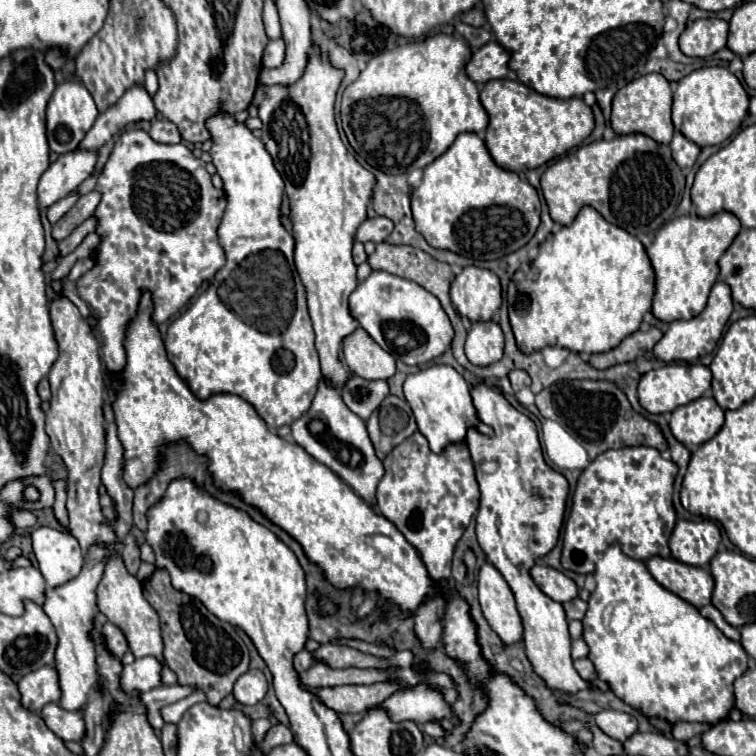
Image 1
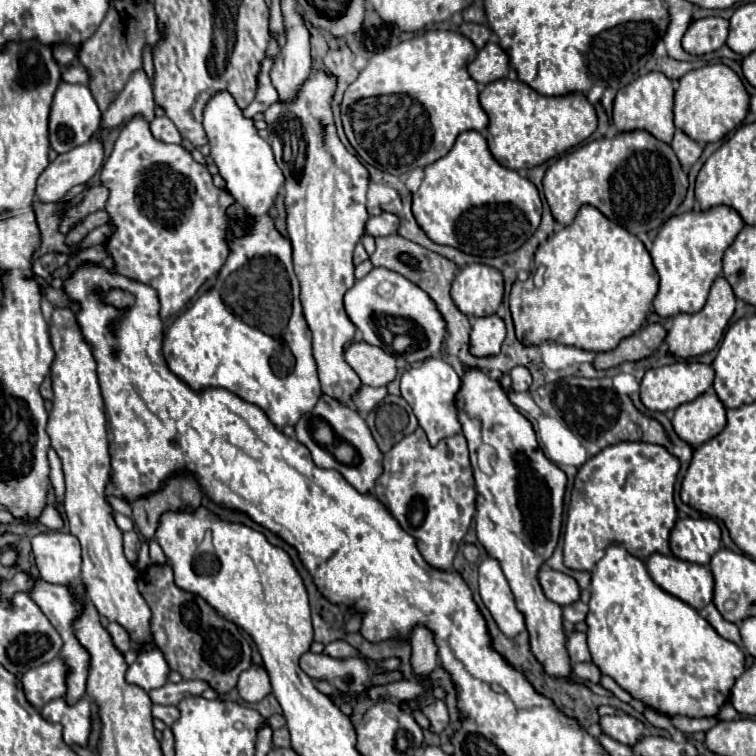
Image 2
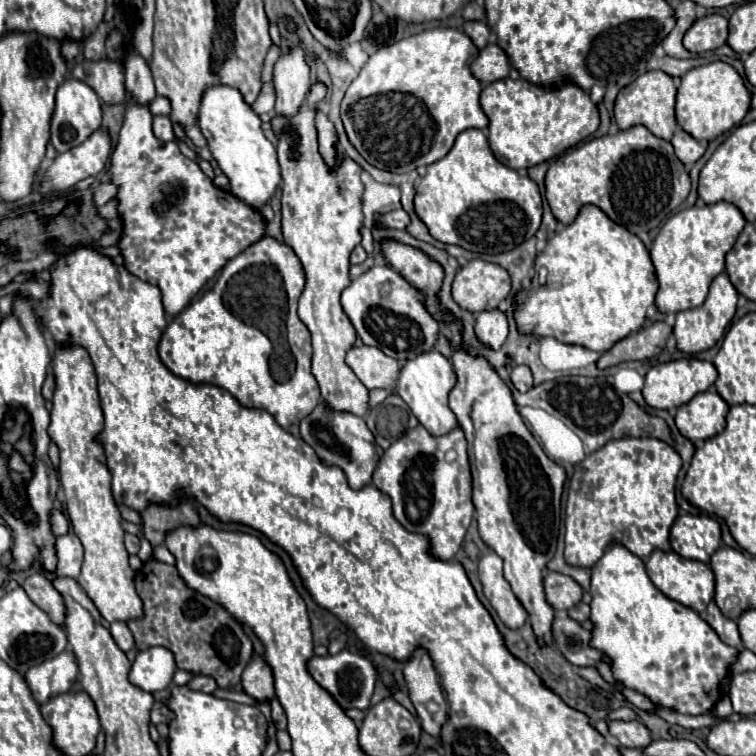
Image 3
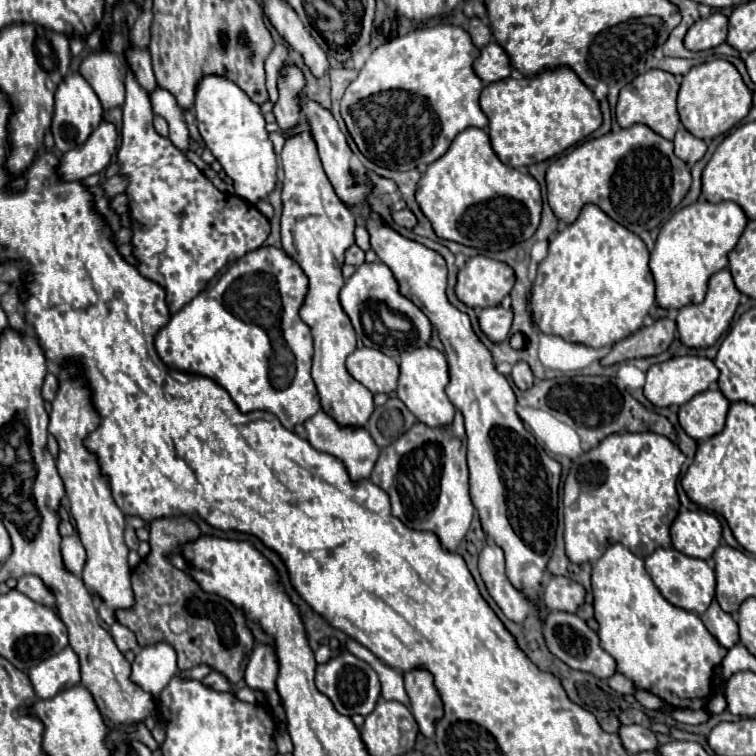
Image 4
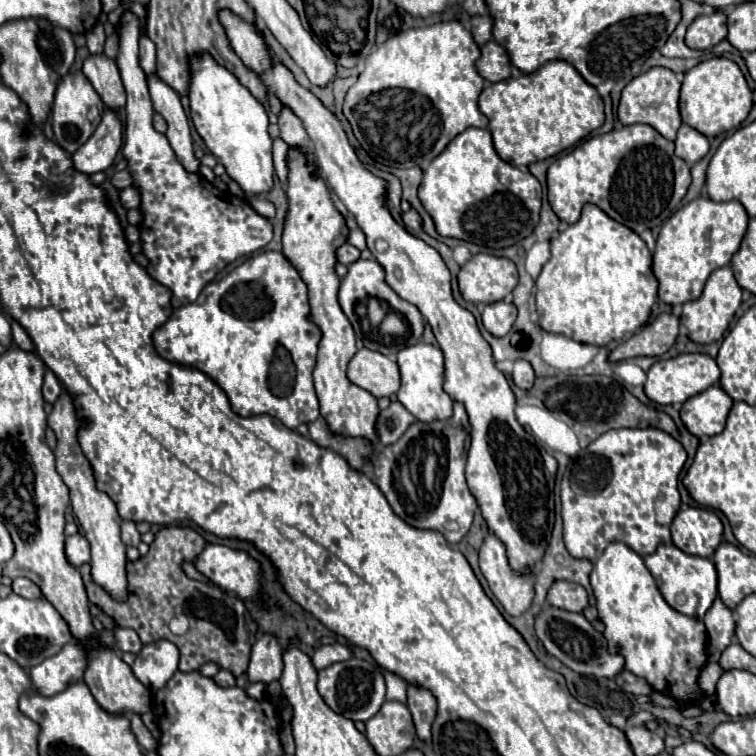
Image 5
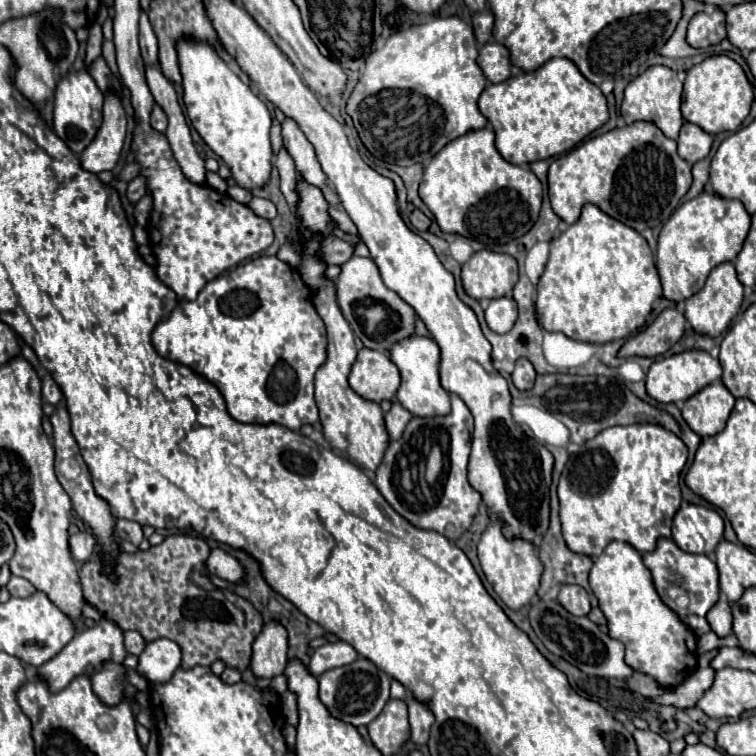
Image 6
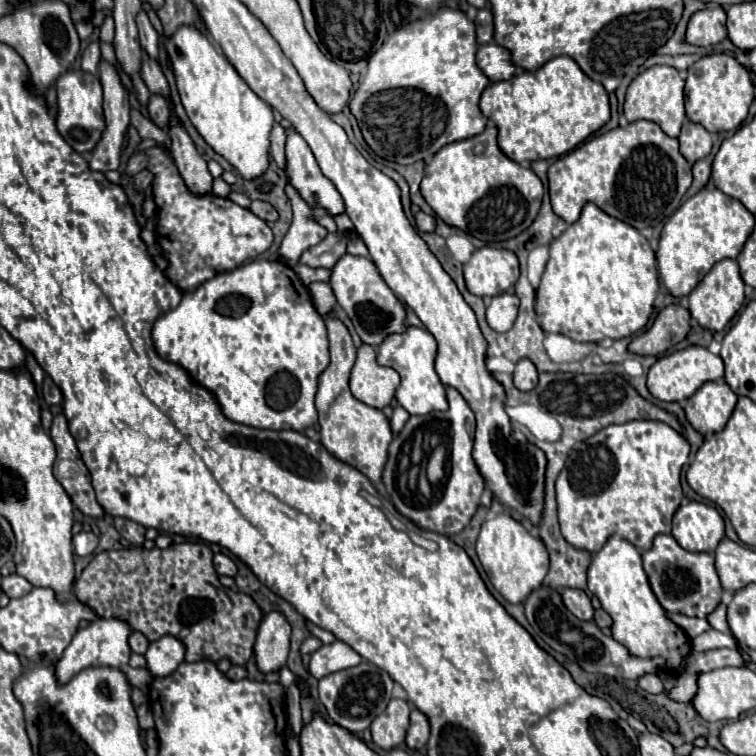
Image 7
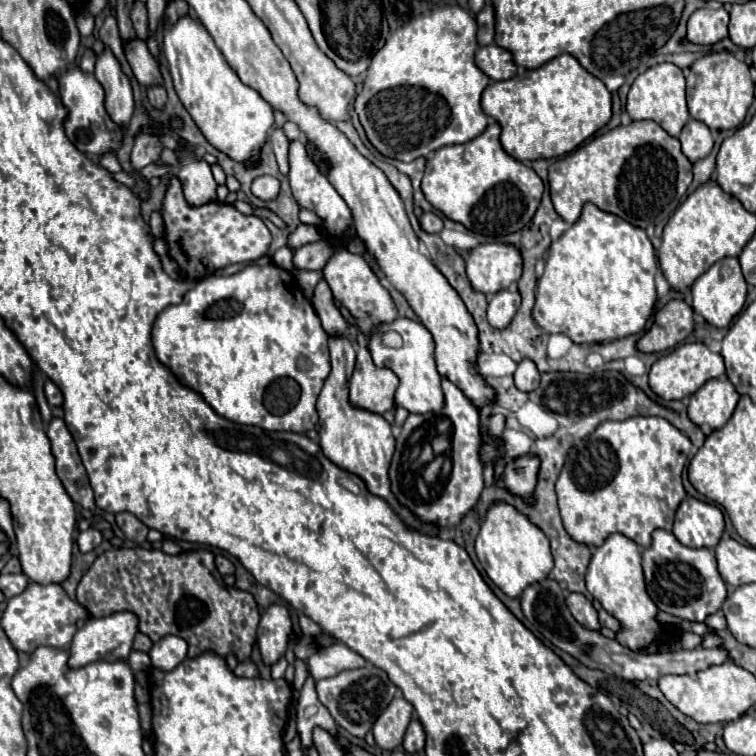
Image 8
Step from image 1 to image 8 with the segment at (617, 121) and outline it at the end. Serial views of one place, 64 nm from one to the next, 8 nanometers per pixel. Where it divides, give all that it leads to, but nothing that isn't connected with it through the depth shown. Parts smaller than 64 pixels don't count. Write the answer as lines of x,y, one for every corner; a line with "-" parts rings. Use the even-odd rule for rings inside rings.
656,64
642,72
630,92
628,92
628,104
626,110
632,120
654,120
658,122
670,136
678,136
684,128
684,124
690,120
688,108
686,108
686,80
682,70
676,64

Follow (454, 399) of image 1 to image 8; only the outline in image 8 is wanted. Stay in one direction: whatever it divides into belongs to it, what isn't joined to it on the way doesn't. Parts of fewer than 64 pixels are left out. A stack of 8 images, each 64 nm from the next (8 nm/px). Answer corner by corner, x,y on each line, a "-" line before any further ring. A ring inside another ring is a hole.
396,318
390,324
383,324
382,330
396,330
400,332
400,336
404,338
404,346
400,350
390,350
386,346
382,346
380,335
371,334
368,337
368,350
374,358
376,366
384,366
390,368
398,378
400,378
400,386
396,388
396,406
406,408
408,412
414,414
426,414
426,412
434,412
440,410
444,404
444,396
442,396
442,388
440,388
440,374
436,372
436,362
434,362
434,340
432,334
416,320
410,318

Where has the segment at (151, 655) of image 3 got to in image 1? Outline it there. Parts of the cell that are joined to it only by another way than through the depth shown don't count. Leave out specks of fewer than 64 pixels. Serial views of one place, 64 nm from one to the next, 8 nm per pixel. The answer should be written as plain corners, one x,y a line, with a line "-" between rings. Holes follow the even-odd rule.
154,656
136,658
132,664
124,666
120,686
124,692
148,692
156,686
162,686
162,662

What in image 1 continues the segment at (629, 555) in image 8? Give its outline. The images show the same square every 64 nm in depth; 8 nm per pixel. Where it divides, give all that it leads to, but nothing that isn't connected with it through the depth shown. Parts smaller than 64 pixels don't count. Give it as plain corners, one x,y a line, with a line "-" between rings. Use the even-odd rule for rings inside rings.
618,544
610,546
596,562
594,580
596,590
588,600
588,612
582,624
584,640
590,648
588,658
596,666
598,678
606,680
618,698
640,710
646,718
660,716
672,724
680,720
710,724
724,720
734,706
732,684
748,670
748,656
744,654
742,658
742,644
728,640
692,604
662,588
650,576
646,564
626,556

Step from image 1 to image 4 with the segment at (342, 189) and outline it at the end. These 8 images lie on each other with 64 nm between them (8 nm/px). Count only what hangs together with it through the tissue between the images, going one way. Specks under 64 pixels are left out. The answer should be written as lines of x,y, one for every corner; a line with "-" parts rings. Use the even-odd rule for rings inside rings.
306,120
298,124
296,132
300,134
288,138
280,154
284,166
282,250
300,264
310,280
300,316
312,328
314,336
316,352
312,360
312,378
320,396
322,410
328,412
328,416
332,416
336,424
366,428
368,416
372,416
374,412
374,396
346,370
346,358
356,350
356,336
346,312
338,302
338,292
344,286
340,268
344,264
344,250
354,244
356,218
334,194
334,188
322,170
316,144
310,138

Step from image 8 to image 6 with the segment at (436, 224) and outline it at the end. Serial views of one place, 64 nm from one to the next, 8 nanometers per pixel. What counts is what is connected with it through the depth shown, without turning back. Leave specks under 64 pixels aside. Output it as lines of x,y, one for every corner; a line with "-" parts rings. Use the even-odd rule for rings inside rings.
414,210
414,212
410,214
410,222
412,222
412,226
414,226
418,232
430,228
430,218
428,218
424,212
420,212
420,210

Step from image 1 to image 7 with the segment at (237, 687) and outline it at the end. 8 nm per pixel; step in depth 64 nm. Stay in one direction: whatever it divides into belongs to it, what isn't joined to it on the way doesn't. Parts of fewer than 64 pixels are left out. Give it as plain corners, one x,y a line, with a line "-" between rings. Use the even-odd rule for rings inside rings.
278,610
268,612
260,622
254,644
258,668
262,672
272,672
282,668
286,664
288,646
290,646
290,624
286,616

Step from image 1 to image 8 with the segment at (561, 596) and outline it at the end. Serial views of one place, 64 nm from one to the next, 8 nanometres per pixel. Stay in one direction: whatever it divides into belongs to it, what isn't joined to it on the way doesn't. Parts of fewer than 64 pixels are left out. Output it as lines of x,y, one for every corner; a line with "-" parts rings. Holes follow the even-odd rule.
570,594
566,598
566,606
572,612
572,616
578,620
578,624
584,624
584,628
588,628
588,630
600,630
598,612
594,610
594,606
588,598
584,598
582,594

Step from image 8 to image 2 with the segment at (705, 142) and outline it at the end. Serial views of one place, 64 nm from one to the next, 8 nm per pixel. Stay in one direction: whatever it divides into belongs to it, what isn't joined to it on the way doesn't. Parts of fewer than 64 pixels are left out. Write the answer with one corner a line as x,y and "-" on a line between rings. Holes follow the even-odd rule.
676,130
674,140
672,140
670,146
674,148
674,152
676,152
676,156
678,156
682,168
684,168
686,172
692,168
692,164
694,164
694,162
700,158
700,154
702,154
702,144
694,142
694,140
692,140
690,136
686,136
682,130

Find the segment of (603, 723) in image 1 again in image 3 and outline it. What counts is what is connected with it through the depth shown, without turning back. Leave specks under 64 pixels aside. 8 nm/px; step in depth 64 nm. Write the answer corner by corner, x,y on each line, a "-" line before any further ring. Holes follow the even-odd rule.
610,720
610,734
620,742
620,746
624,748
646,748
652,742
650,730
638,722
618,722
618,720

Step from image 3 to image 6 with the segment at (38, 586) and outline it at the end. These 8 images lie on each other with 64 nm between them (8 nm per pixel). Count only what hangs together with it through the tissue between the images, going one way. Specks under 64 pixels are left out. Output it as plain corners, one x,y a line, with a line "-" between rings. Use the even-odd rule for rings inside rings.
12,576
10,582
6,584
6,588
8,588
10,596
18,596
18,598
26,598
26,596
30,596
32,592
36,592
36,588
34,588
28,580
18,578
18,576

